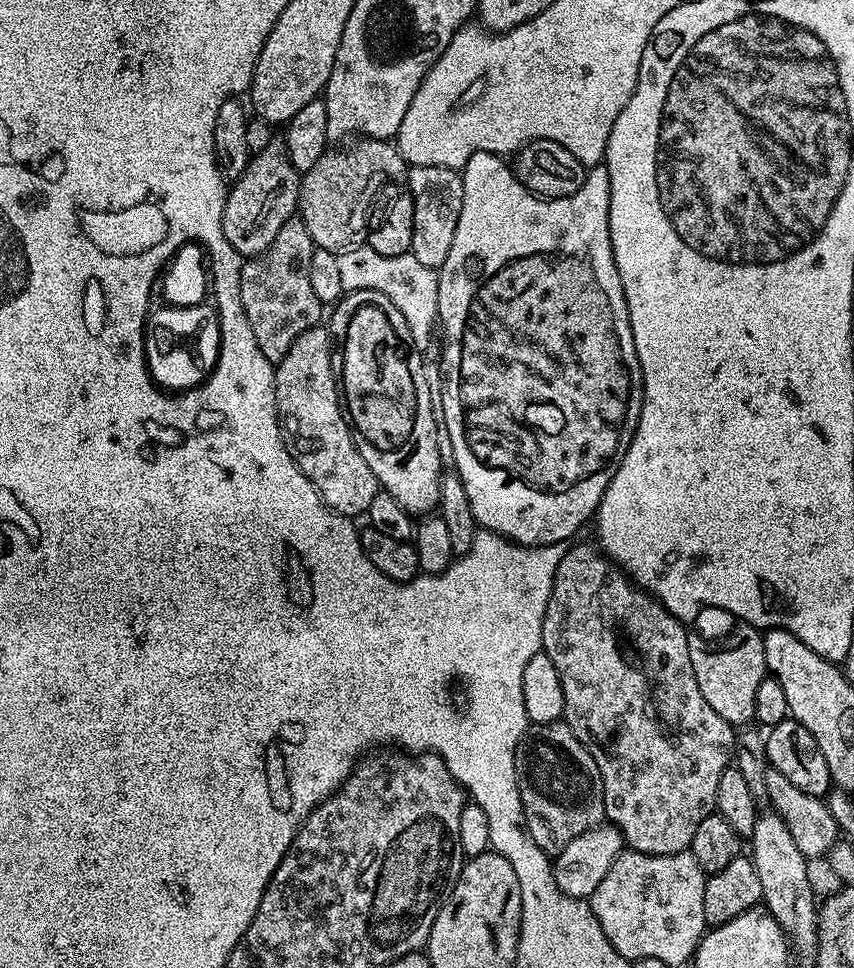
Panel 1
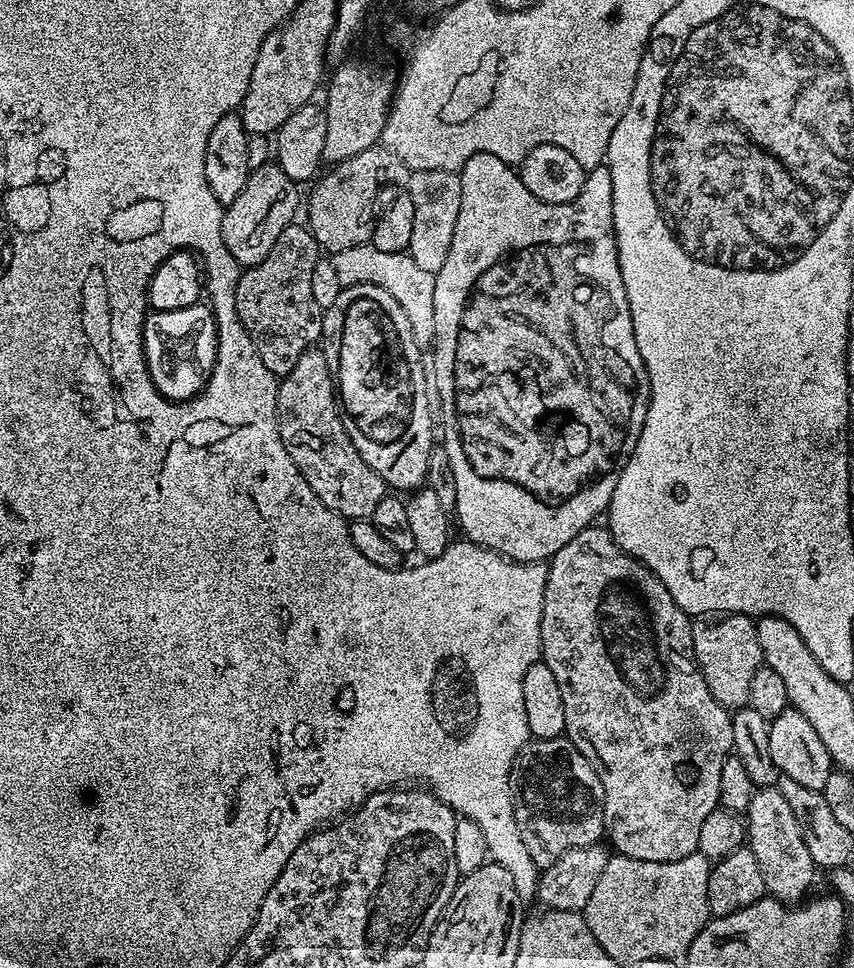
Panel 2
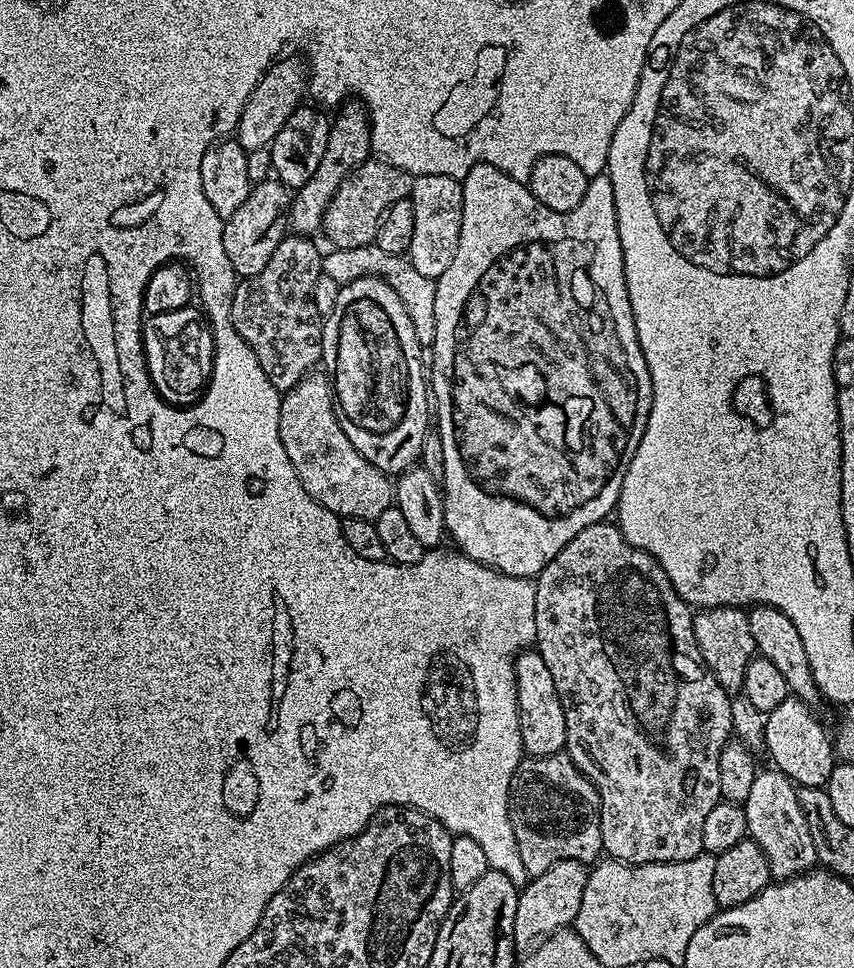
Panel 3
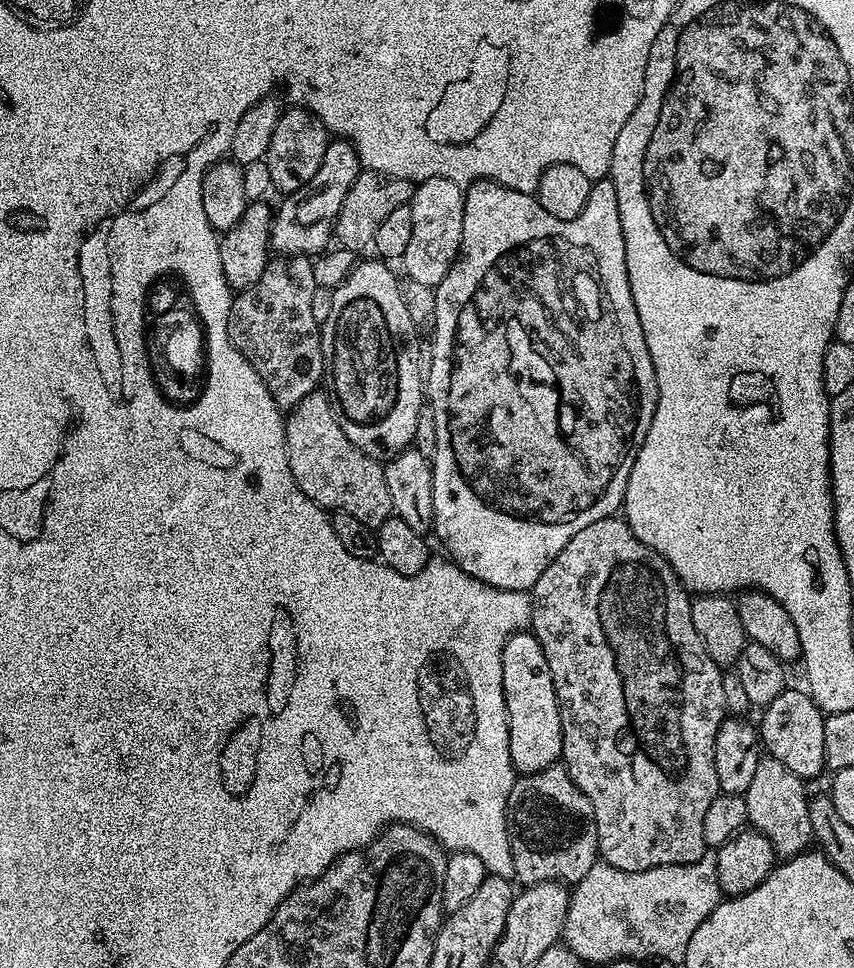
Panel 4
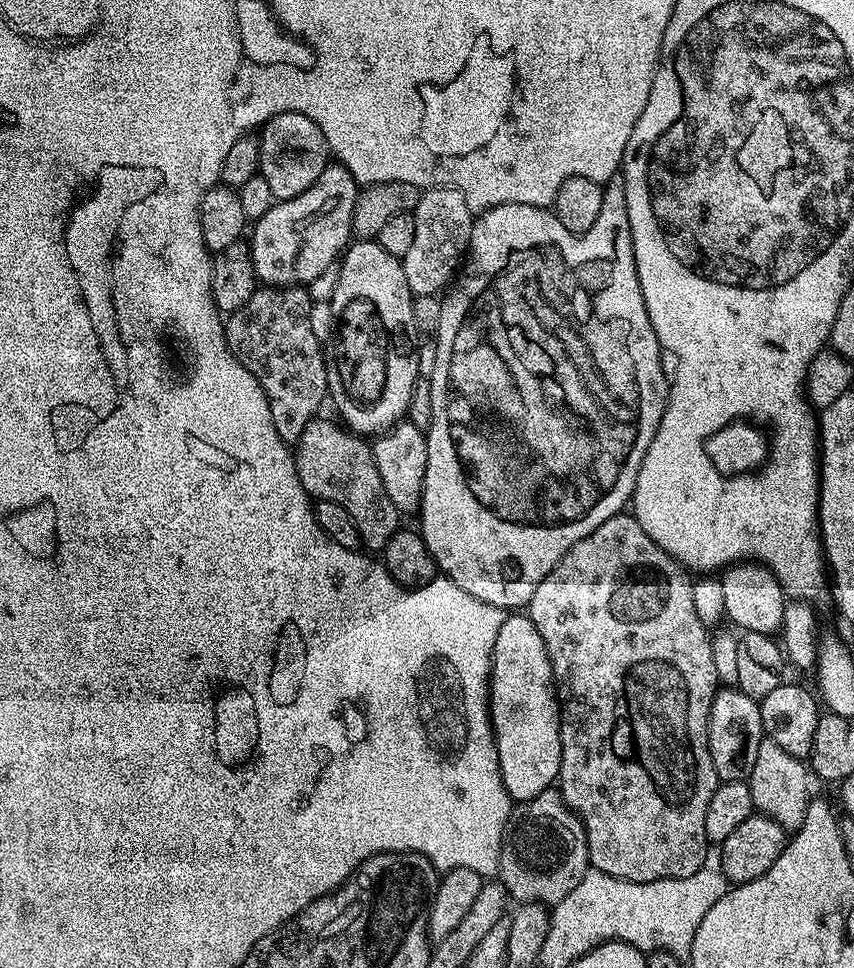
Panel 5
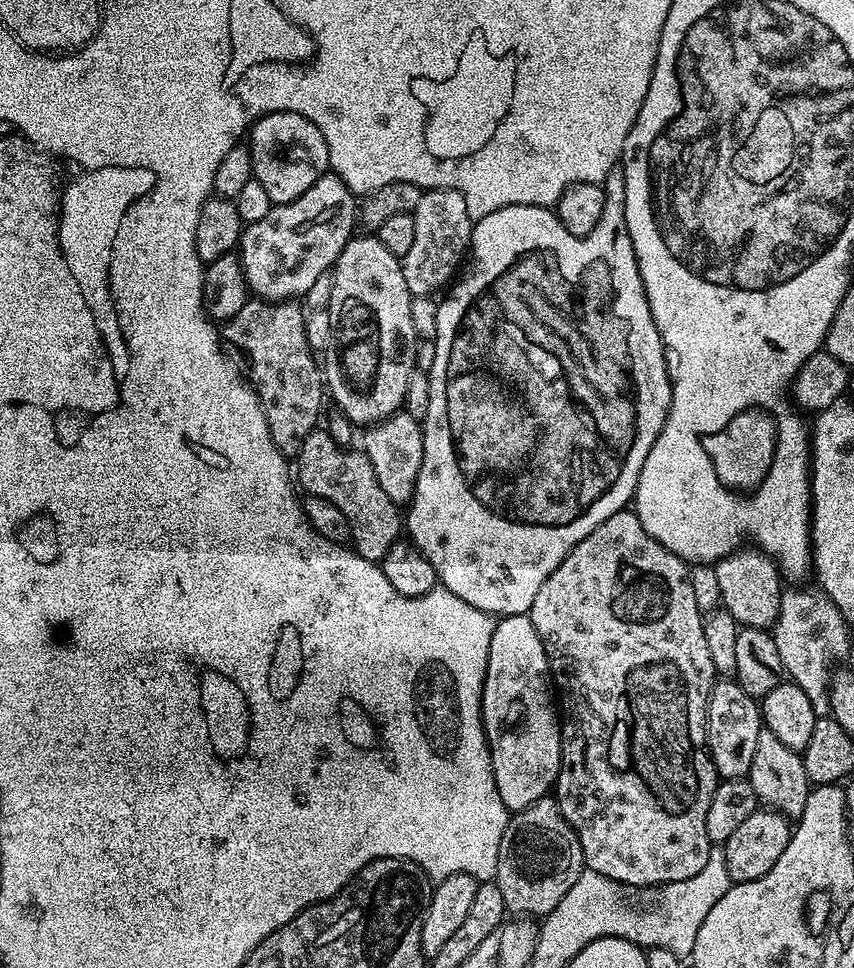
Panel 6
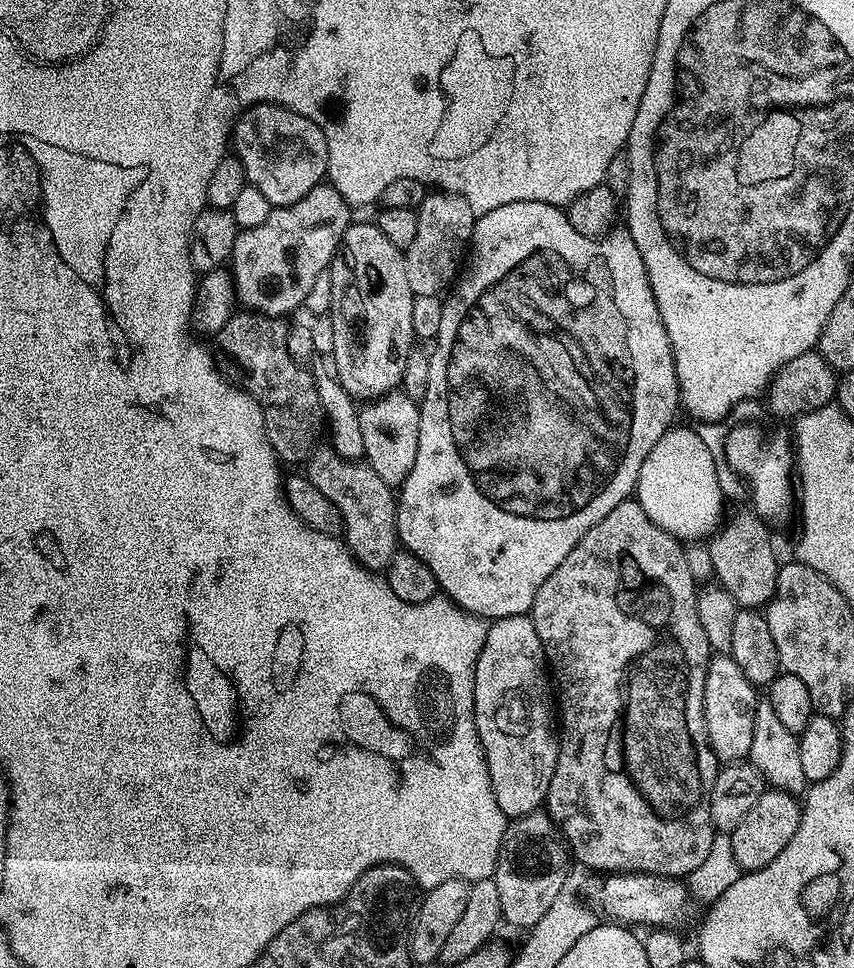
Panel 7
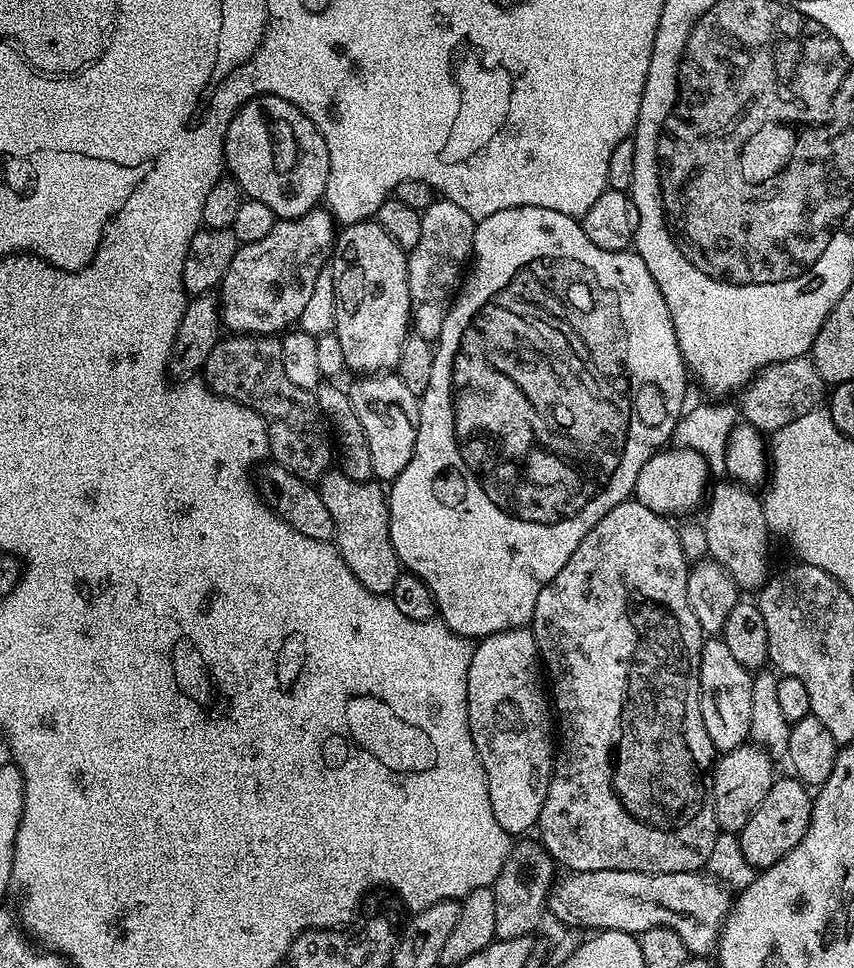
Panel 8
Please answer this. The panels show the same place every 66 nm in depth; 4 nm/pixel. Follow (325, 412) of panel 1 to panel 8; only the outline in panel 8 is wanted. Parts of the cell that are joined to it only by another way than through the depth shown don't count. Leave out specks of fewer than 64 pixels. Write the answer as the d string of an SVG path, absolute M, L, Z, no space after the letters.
M329 470L320 477L318 491L322 502L326 502L326 510L330 510L330 518L334 518L334 543L346 566L350 566L350 574L354 574L366 590L391 593L394 582L402 575L402 565L390 542L385 489L379 483L346 478L342 471Z

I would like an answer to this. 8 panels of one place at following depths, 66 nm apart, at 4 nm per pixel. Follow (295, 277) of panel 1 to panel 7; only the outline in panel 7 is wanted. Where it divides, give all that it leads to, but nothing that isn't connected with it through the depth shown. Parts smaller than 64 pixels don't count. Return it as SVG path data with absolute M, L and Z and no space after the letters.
M237 311L228 319L226 326L216 332L215 351L218 353L219 367L226 372L228 368L227 375L260 407L260 419L268 435L268 446L276 452L277 461L285 465L303 465L317 447L316 439L320 432L322 436L322 417L316 376L303 372L296 365L284 341L288 336L288 328L284 323L283 319L275 316Z

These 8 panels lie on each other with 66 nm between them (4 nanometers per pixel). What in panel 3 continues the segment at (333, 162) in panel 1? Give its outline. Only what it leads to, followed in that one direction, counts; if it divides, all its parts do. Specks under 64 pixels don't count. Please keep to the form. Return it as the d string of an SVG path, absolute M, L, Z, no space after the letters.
M369 158L360 164L338 186L334 198L326 206L323 235L328 235L329 245L335 248L366 246L376 239L378 222L384 212L399 200L409 199L412 195L413 177L406 170L394 167L379 158Z

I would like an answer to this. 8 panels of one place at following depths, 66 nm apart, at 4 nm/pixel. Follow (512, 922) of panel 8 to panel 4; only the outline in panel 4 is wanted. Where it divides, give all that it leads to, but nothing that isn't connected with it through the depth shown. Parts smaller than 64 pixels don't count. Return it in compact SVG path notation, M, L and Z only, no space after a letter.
M555 763L541 772L530 772L517 778L508 799L508 841L514 862L514 877L517 881L521 880L521 885L558 880L575 886L582 878L586 878L586 874L598 863L594 806L590 806L590 798L578 790L567 768Z

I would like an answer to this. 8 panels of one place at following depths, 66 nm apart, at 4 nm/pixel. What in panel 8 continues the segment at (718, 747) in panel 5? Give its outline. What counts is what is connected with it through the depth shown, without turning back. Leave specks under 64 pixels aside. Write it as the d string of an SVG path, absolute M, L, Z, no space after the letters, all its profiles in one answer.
M705 639L700 655L700 709L702 710L702 726L706 726L706 734L710 734L710 742L716 748L717 753L723 754L749 743L752 677L753 673L748 672L732 657L724 639Z

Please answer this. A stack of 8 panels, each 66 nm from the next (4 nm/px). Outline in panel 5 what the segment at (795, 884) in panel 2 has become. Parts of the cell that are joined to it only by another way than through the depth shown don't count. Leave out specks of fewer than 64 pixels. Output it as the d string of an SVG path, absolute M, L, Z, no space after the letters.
M764 739L762 746L758 746L758 759L754 761L754 770L750 770L750 778L746 781L752 795L753 809L768 816L785 833L795 834L806 818L810 803L808 776L810 777L809 769L799 757L786 754L782 746L770 739Z

